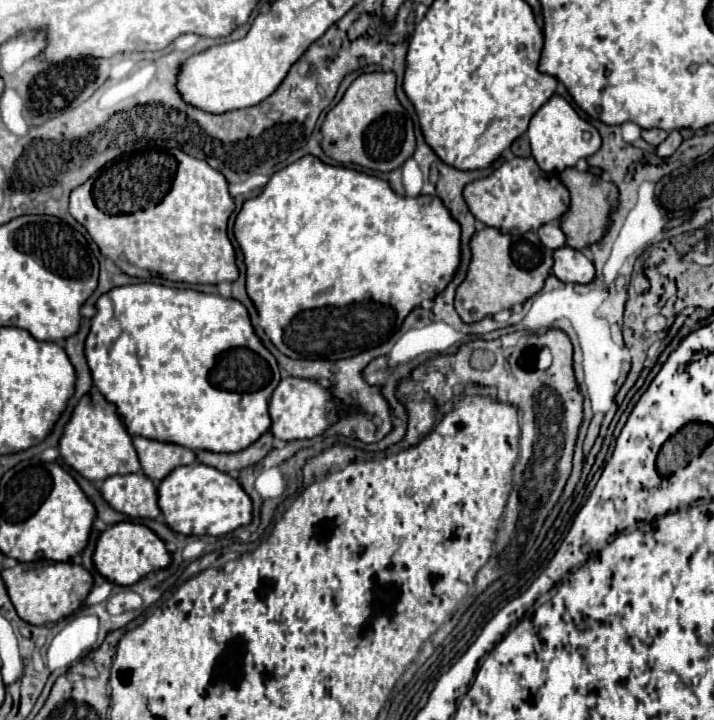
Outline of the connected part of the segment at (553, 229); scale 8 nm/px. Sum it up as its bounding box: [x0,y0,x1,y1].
[539,224,565,250]

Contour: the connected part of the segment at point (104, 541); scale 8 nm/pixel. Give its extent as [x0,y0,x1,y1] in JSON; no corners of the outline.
[93,522,171,586]

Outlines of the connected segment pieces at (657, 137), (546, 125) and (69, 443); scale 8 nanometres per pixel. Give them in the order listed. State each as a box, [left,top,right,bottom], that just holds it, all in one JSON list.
[[641,128,667,146],[527,96,601,172],[61,390,141,482]]

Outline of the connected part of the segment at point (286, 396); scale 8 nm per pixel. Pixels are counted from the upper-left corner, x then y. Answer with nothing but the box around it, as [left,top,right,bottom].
[269,376,357,440]

